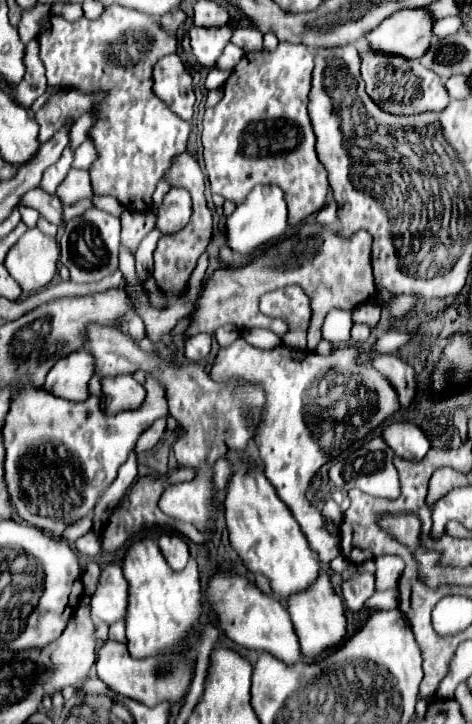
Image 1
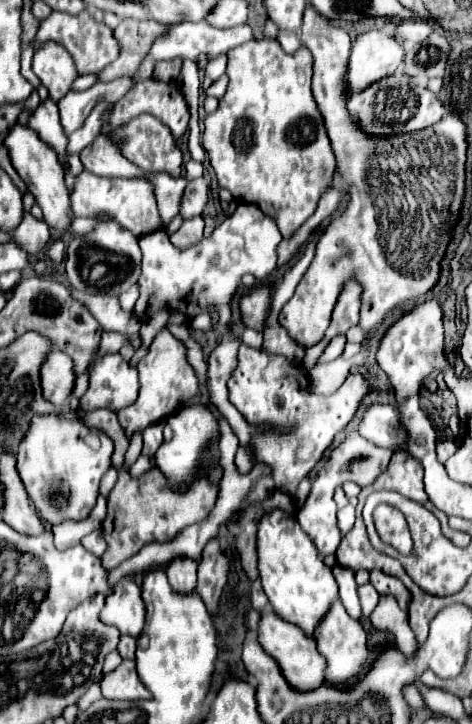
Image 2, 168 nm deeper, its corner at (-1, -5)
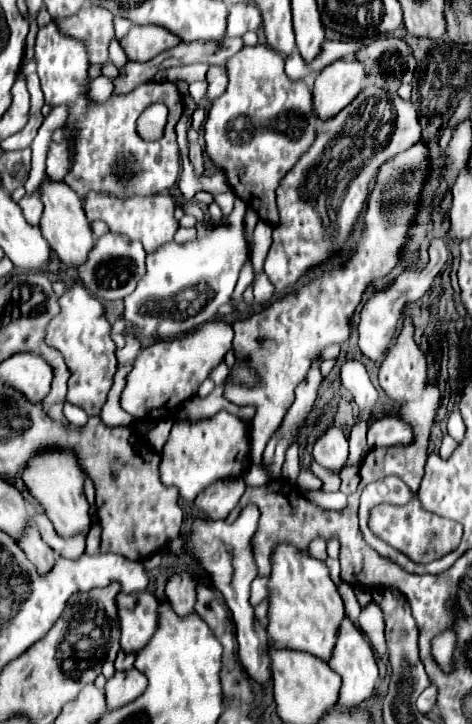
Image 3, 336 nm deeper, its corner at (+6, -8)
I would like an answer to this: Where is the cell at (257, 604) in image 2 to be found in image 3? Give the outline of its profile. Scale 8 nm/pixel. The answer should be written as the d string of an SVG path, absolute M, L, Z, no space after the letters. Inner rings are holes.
M256 578L252 582L252 596L250 596L250 604L252 606L258 606L262 600L266 600L266 596L268 596L266 582L268 582L268 578Z

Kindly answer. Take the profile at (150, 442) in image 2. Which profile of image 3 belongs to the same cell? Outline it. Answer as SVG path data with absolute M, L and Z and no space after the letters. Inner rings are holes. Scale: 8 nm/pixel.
M160 420L160 422L158 422L158 426L146 434L148 444L150 444L156 452L160 452L160 450L162 450L162 446L164 446L164 442L166 442L166 438L168 438L170 426L172 426L172 420L168 420L168 422L162 422L162 420Z

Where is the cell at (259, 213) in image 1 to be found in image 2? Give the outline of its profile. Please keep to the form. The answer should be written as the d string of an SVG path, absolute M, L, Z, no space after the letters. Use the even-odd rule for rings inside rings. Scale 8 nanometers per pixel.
M239 203L235 213L227 217L209 237L203 237L197 245L189 249L177 249L171 245L165 231L149 233L139 239L143 251L143 273L139 277L139 299L135 303L135 315L145 321L149 311L165 309L167 313L183 313L187 319L193 319L199 313L211 309L217 311L221 319L221 329L231 321L231 301L241 285L245 273L255 273L263 282L275 271L277 263L277 245L281 233L277 223L271 217L265 217L261 209L253 203Z

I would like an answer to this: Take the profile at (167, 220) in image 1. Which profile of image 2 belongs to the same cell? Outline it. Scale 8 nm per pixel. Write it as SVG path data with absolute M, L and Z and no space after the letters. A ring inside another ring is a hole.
M203 176L187 183L185 195L183 195L183 205L181 205L183 219L202 215L209 199L207 189L207 182Z

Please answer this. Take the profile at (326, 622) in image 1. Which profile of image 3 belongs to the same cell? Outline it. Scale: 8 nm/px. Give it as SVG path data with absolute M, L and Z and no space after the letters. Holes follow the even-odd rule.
M348 618L342 620L338 628L338 644L334 646L334 656L330 656L328 664L342 678L342 688L338 692L338 706L354 708L372 696L372 690L376 688L376 680L378 680L378 666L376 666L374 650L364 638L364 634L358 630L358 626L354 626Z

